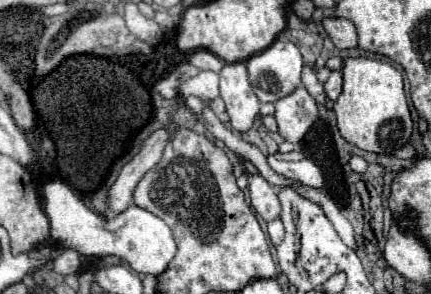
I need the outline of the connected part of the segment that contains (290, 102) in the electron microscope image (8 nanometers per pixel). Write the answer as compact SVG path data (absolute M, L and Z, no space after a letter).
M305 87L295 89L285 99L279 99L275 103L275 119L279 125L279 135L285 141L299 143L309 127L317 121L317 103L307 93Z

